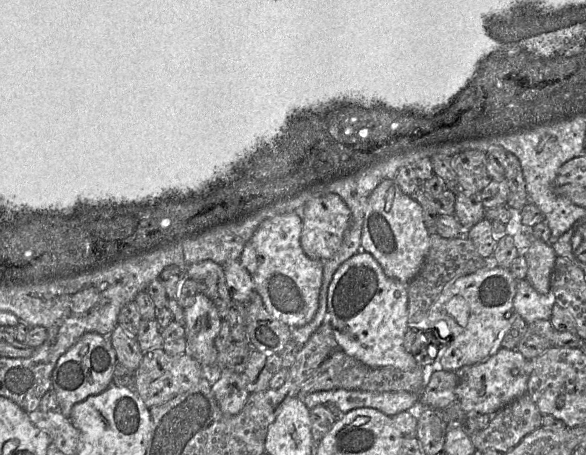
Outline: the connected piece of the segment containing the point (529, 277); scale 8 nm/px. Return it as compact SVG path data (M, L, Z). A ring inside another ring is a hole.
M508 208L508 210L510 212L510 220L505 225L506 233L513 237L518 254L524 256L527 262L528 270L525 279L538 293L547 294L551 291L551 276L557 255L551 244L535 238L532 228L522 224L521 210L511 208Z

